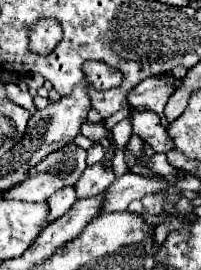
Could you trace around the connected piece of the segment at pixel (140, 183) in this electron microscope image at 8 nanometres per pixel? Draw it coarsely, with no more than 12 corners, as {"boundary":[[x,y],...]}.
{"boundary":[[126,173],[106,189],[102,213],[166,189],[162,181]]}

